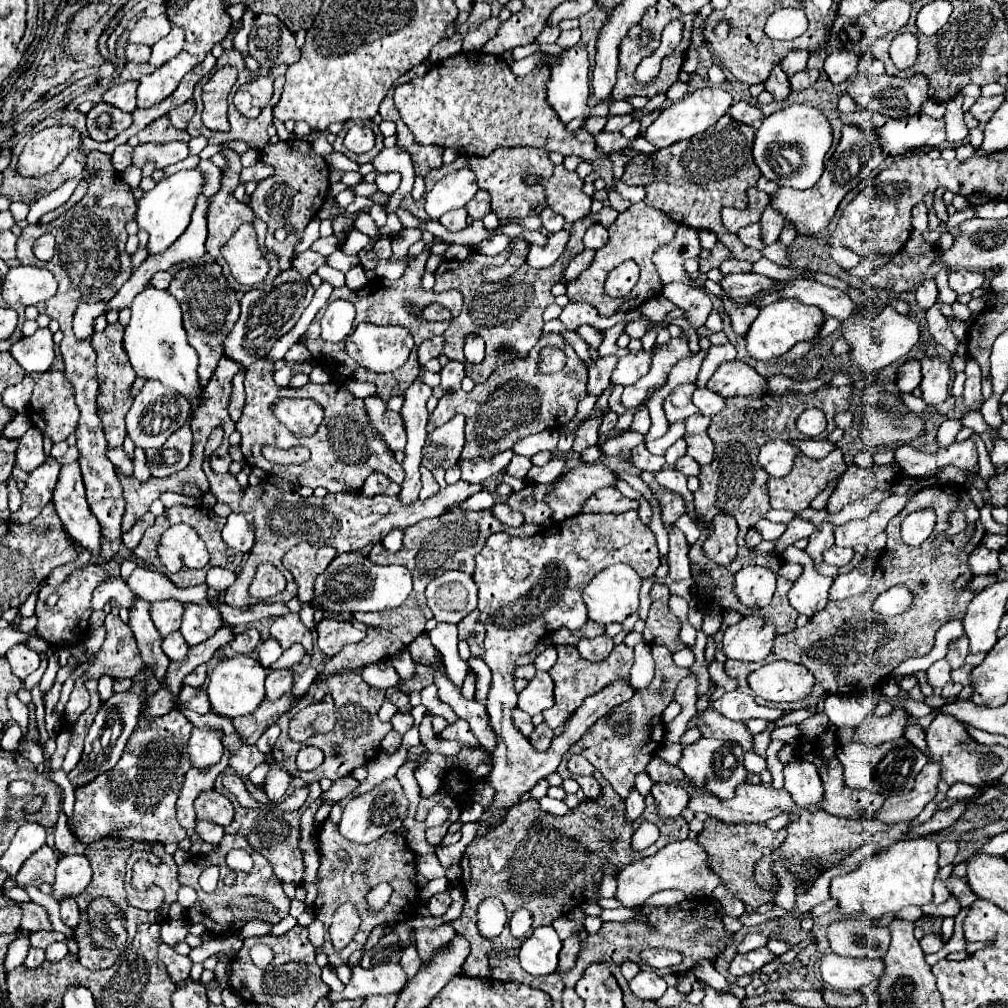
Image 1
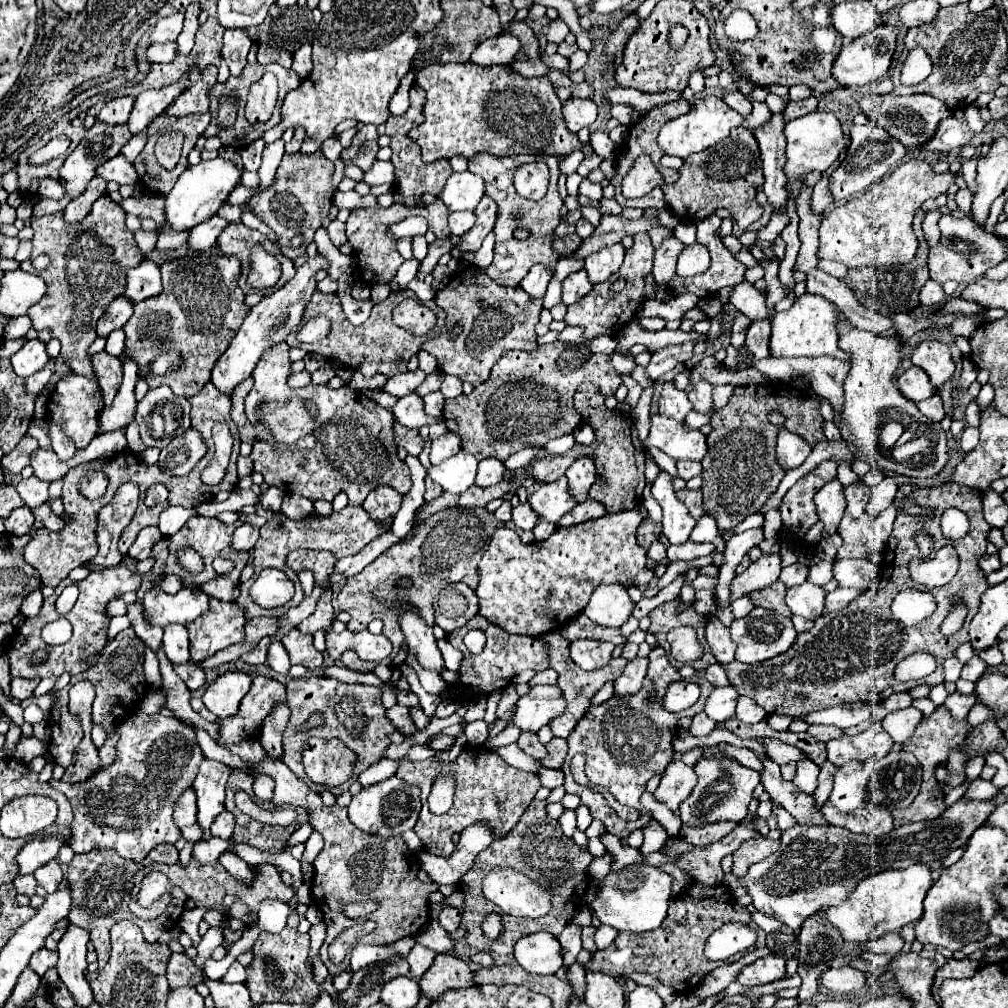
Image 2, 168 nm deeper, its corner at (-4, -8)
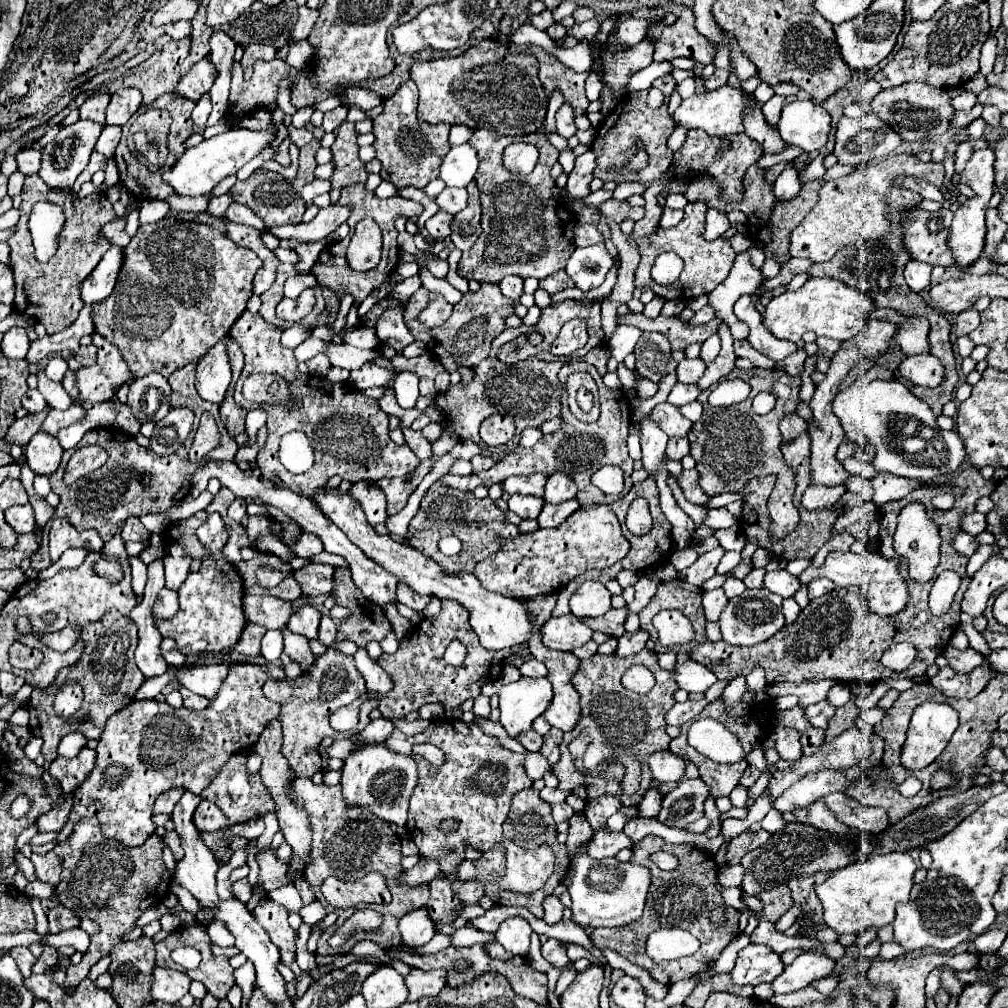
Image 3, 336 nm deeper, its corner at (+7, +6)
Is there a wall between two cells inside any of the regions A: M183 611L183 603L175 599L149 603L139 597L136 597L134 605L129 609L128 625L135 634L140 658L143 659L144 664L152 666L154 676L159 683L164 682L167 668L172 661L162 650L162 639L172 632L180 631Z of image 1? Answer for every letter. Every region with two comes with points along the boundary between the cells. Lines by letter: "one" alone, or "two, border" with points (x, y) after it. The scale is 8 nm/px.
A: two, border (151, 603), (150, 619), (162, 638)

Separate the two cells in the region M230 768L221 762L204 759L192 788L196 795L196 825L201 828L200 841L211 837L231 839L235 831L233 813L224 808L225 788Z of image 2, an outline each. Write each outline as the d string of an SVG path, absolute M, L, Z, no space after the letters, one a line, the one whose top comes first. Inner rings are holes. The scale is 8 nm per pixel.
M204 759L200 764L197 777L192 784L196 795L196 825L202 831L200 841L211 839L211 824L225 811L223 803L229 774L230 768L221 762Z
M225 809L212 822L210 830L212 837L231 839L233 837L233 831L235 831L235 818L233 817L233 813Z

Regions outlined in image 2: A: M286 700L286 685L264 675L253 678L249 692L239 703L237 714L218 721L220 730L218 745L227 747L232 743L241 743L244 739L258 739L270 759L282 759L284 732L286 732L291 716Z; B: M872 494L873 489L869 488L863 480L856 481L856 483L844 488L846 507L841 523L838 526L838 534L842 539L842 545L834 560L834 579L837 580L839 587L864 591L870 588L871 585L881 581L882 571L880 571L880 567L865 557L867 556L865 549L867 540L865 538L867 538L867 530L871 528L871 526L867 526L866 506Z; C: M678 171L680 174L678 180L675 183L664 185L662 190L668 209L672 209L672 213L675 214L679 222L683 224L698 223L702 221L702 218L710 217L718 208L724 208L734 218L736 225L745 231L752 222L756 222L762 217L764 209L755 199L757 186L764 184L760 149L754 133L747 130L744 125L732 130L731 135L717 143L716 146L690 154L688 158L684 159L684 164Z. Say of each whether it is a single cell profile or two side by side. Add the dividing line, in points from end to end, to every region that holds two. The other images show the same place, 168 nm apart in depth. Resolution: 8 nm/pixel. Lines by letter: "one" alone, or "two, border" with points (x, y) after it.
A: two, border (285, 703), (278, 703), (268, 713), (262, 722), (258, 738)
B: two, border (836, 557), (851, 558), (866, 557)
C: one

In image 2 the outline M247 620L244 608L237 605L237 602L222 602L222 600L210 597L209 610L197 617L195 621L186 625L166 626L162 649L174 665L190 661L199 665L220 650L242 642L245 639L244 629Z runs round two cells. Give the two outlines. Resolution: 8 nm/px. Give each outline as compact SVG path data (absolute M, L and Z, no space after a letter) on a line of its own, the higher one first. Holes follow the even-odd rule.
M210 597L209 610L186 624L190 661L199 665L220 650L245 639L245 610L237 602Z
M167 625L164 629L162 649L174 664L190 662L189 637L186 625Z

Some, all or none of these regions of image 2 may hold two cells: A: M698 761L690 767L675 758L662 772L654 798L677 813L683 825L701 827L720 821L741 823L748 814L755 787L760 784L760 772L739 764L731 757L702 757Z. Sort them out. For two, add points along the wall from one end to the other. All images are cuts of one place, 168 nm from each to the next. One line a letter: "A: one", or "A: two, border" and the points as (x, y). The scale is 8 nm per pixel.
A: two, border (693, 767), (692, 769), (697, 778), (696, 783), (688, 796), (678, 806), (677, 813)

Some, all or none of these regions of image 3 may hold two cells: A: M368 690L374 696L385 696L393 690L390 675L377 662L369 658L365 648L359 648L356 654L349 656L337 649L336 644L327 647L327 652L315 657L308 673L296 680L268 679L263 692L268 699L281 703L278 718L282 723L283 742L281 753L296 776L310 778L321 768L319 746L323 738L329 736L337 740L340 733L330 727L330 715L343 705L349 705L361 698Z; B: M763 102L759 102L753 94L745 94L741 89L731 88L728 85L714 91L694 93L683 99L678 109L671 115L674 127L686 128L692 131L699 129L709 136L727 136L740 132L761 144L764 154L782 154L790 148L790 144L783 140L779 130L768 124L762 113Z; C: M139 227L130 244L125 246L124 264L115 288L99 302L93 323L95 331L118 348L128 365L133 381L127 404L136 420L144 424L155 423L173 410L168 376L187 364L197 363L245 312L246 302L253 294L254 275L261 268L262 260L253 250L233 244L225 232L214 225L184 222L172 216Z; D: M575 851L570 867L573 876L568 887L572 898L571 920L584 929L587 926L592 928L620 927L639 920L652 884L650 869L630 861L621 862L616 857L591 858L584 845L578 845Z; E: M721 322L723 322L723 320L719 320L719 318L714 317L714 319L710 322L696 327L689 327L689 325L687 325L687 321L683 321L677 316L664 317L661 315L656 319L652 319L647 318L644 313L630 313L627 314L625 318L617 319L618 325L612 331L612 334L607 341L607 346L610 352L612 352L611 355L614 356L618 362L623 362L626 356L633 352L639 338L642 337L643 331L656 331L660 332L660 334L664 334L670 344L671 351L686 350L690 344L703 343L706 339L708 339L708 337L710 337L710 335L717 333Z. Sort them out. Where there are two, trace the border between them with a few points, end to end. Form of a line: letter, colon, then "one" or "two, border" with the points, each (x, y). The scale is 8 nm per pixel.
A: two, border (353, 656), (355, 667), (363, 677), (366, 689)
B: two, border (746, 95), (751, 98), (740, 116), (743, 130)
C: two, border (166, 378), (157, 372), (151, 372), (133, 379)
D: one
E: two, border (618, 324), (635, 325), (643, 330)

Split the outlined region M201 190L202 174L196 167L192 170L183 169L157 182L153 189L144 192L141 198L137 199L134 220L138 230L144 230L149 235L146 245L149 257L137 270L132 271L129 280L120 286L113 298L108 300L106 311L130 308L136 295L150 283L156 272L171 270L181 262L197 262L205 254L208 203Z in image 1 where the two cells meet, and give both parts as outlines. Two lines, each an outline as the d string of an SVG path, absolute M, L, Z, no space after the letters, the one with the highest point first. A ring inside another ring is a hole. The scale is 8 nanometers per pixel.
M196 167L192 170L183 169L157 182L153 189L144 192L141 198L137 199L134 220L138 230L144 230L149 235L146 245L149 257L165 252L185 232L201 190L202 174Z
M200 194L196 201L196 206L193 209L191 215L191 221L188 224L185 232L165 250L165 252L159 254L158 256L148 257L146 258L141 266L137 268L137 270L132 271L132 276L130 276L127 282L123 283L120 286L120 289L116 291L115 296L108 300L108 304L106 307L106 311L109 310L117 310L120 311L122 309L130 308L132 301L134 301L136 295L138 295L148 283L150 283L151 278L156 272L159 271L168 271L173 268L176 264L181 264L181 262L193 263L197 262L201 259L201 257L205 254L205 241L207 239L207 221L206 215L208 212L208 203L205 195Z

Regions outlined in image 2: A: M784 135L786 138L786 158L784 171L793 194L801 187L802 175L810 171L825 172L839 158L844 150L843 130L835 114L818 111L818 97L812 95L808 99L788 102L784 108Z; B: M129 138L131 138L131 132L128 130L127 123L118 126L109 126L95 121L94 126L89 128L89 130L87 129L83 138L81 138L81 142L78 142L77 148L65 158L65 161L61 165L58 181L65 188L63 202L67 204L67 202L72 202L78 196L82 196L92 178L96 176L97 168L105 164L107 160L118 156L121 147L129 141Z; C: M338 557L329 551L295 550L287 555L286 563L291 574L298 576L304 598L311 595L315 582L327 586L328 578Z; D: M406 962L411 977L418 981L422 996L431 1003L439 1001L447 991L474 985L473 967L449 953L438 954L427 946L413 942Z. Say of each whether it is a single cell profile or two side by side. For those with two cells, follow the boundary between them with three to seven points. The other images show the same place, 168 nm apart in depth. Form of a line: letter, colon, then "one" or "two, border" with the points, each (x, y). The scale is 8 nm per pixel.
A: two, border (817, 111), (813, 110), (799, 117), (794, 117), (786, 125)
B: one
C: two, border (295, 574), (302, 569), (309, 569), (316, 581)
D: two, border (438, 954), (428, 968), (418, 981)

